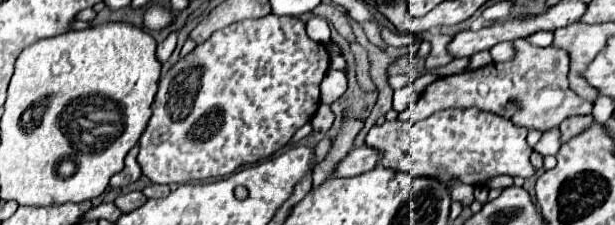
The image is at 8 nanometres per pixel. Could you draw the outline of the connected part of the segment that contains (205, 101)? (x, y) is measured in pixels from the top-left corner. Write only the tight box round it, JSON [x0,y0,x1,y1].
[138,16,330,184]

